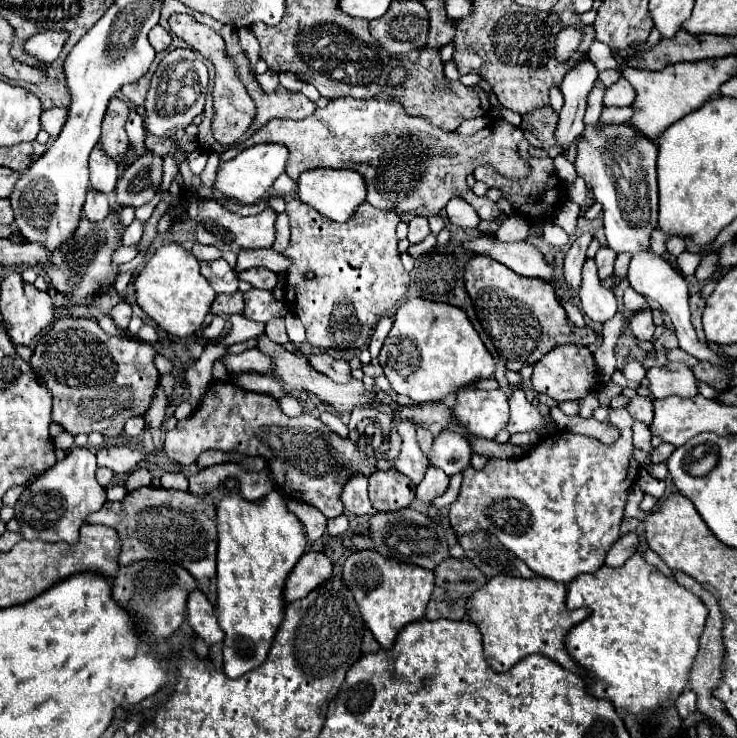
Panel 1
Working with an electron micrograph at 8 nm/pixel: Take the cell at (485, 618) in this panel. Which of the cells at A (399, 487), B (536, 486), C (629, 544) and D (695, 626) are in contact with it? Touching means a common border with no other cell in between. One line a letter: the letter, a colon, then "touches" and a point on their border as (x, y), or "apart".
A: apart
B: touches (551, 578)
C: apart
D: touches (572, 626)

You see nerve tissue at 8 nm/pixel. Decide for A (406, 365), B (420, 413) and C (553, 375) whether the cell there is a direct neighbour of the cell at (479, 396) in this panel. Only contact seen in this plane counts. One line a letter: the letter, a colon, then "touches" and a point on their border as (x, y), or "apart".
A: touches (462, 387)
B: touches (452, 416)
C: apart

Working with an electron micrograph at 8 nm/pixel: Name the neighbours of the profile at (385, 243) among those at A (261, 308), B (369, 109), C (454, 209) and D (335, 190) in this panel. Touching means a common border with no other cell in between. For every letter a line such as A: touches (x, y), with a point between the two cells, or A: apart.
A: touches (285, 306)
B: touches (383, 209)
C: apart
D: touches (328, 216)

